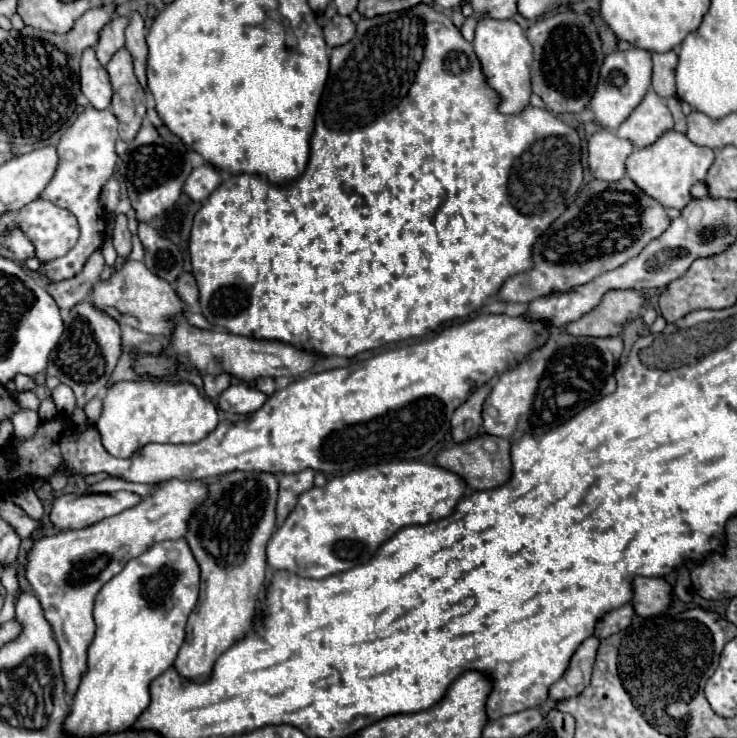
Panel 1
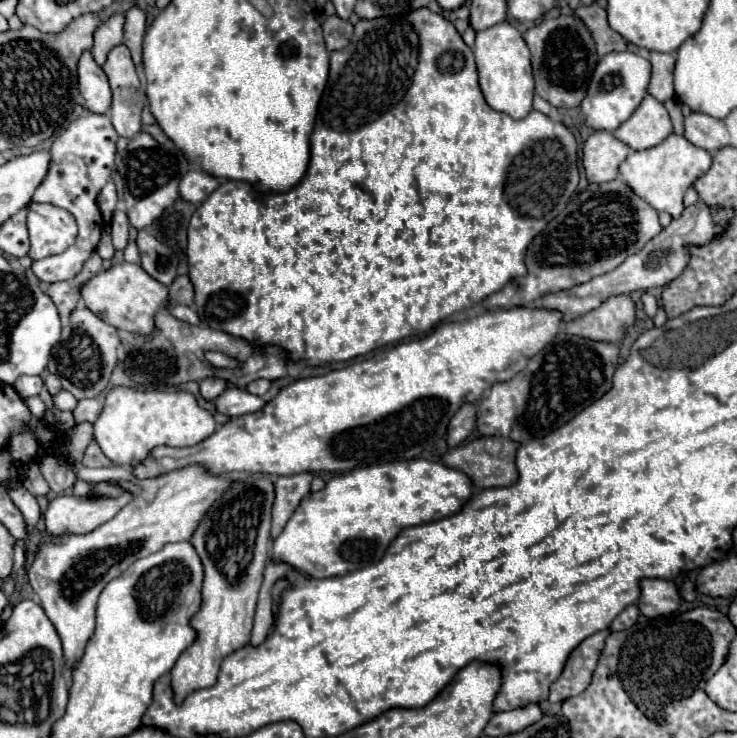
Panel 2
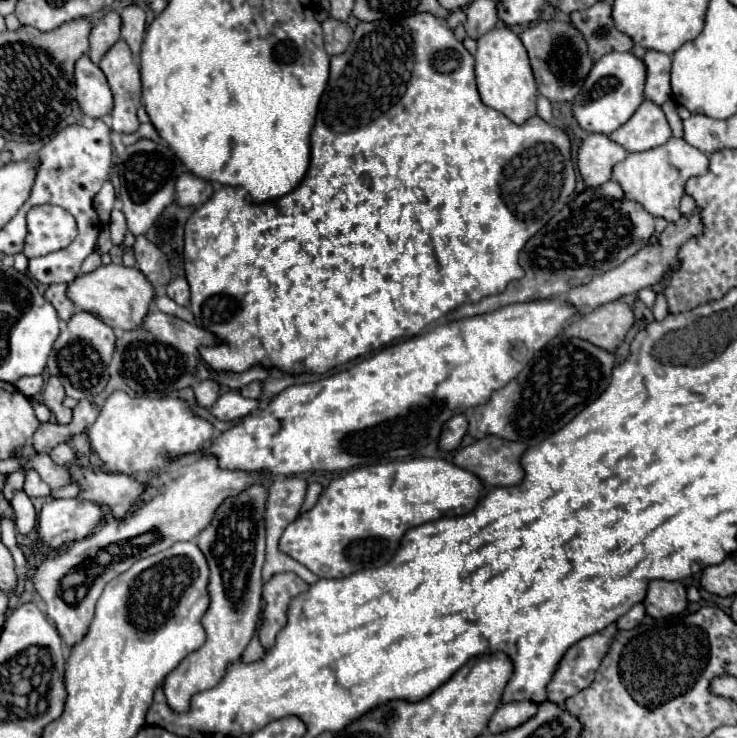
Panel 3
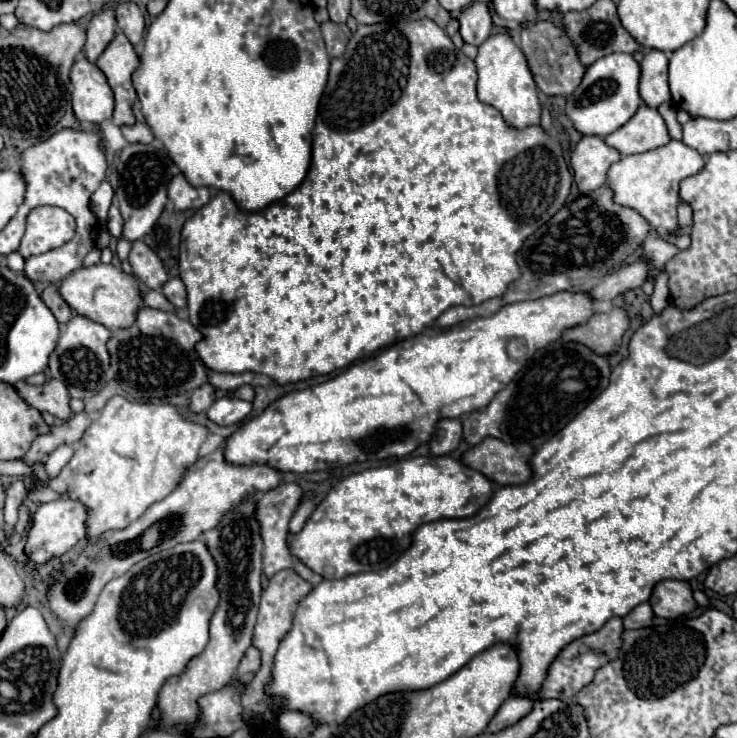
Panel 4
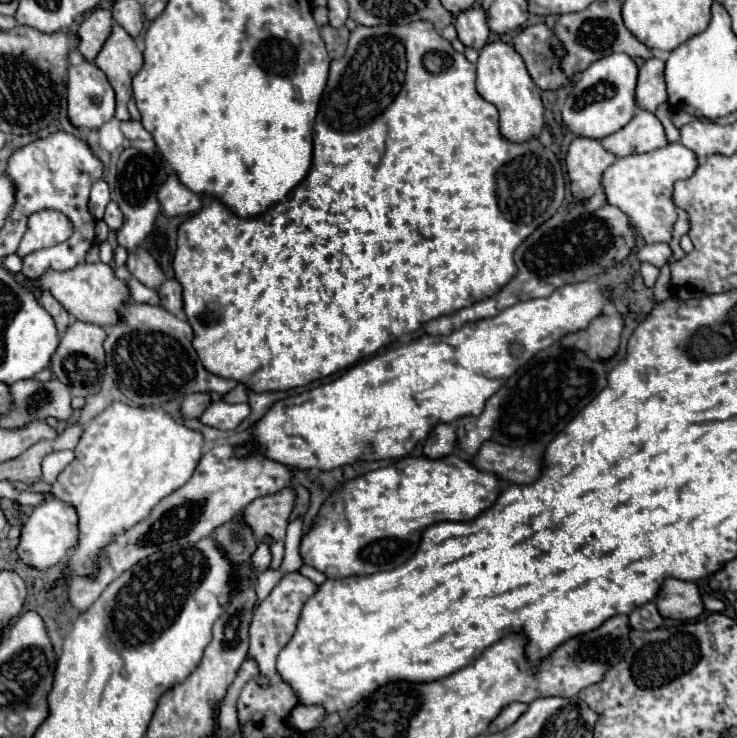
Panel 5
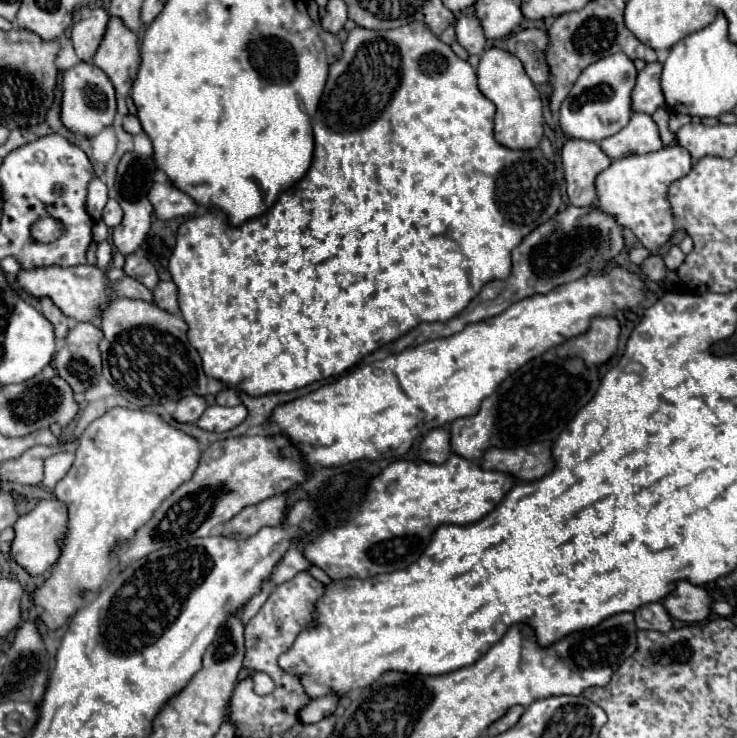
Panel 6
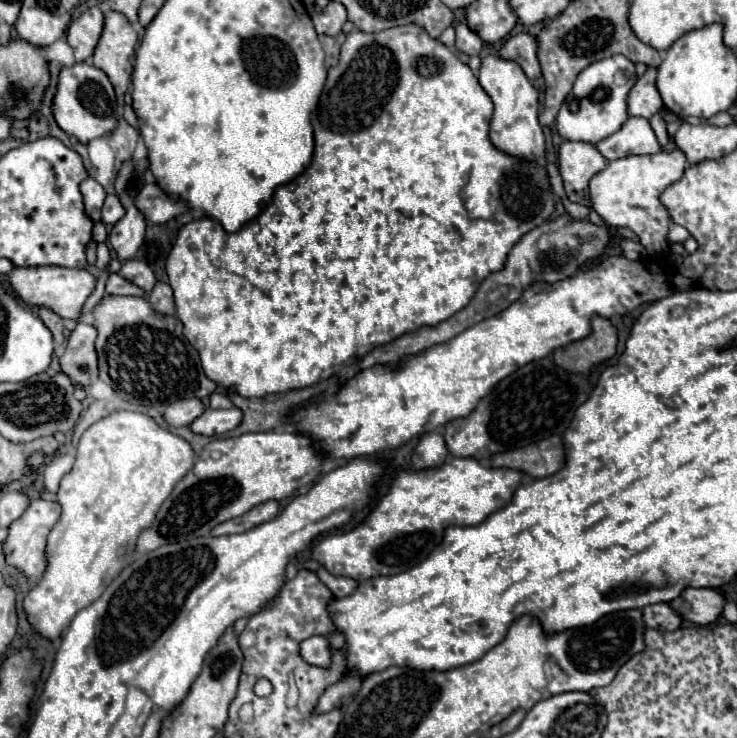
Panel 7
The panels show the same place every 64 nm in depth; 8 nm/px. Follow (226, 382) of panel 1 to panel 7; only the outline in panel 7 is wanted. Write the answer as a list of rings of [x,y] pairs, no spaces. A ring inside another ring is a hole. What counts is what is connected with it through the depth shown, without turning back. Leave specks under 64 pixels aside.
[[[184,398],[170,404],[164,412],[164,418],[170,426],[188,426],[204,412],[204,402],[196,398]]]

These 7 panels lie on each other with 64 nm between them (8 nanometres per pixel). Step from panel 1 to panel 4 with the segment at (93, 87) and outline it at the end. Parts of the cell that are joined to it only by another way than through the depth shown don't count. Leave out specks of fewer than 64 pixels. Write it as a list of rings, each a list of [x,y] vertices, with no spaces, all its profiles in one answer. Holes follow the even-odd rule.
[[[86,58],[78,60],[72,66],[70,80],[74,86],[72,108],[80,122],[88,120],[100,124],[112,116],[114,94],[106,82],[104,72],[96,64],[88,62]]]

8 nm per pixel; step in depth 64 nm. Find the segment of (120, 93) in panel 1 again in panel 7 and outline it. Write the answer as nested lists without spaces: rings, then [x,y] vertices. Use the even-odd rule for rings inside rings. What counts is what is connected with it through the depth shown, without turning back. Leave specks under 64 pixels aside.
[[[110,10],[104,14],[104,32],[92,60],[94,66],[104,70],[114,84],[120,104],[124,104],[124,94],[132,78],[136,42],[138,34],[120,12]]]

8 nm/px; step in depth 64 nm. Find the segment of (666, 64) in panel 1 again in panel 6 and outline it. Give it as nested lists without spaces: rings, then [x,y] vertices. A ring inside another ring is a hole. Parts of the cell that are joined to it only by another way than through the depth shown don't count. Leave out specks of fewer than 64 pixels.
[[[660,62],[646,64],[644,70],[638,72],[638,82],[632,92],[632,110],[654,114],[656,108],[664,104],[664,94],[660,88],[660,74],[662,74]]]

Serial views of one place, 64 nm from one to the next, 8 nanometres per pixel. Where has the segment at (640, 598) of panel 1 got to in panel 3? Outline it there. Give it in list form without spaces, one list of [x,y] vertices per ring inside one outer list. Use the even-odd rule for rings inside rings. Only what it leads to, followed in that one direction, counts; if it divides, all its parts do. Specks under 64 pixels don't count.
[[[650,580],[642,604],[646,608],[646,614],[652,618],[666,618],[666,616],[680,614],[688,606],[686,588],[680,582]]]

